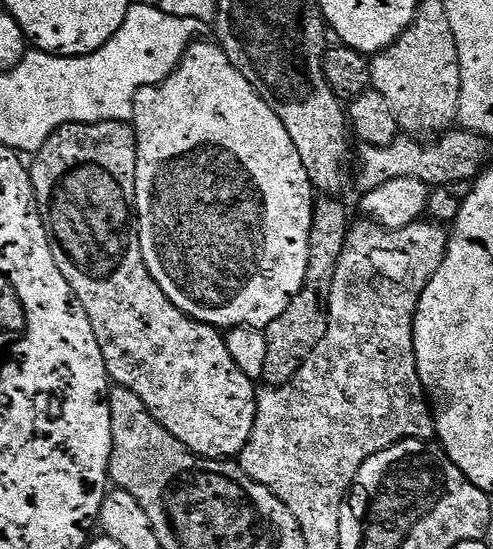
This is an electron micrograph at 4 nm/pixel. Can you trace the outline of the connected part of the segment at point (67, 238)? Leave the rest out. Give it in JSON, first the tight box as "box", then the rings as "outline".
{"box":[29,122,257,459],"outline":[[[97,122],[97,123],[67,123],[57,128],[39,152],[34,155],[35,163],[30,163],[29,173],[31,187],[35,189],[35,203],[39,206],[39,215],[43,217],[43,226],[47,230],[47,238],[51,242],[53,260],[57,268],[61,268],[61,276],[73,288],[83,312],[89,316],[98,347],[101,348],[102,359],[105,360],[108,377],[119,386],[127,387],[145,404],[145,408],[159,424],[161,424],[175,439],[181,440],[194,454],[203,458],[234,459],[245,448],[255,423],[255,403],[257,401],[257,386],[252,378],[245,376],[241,368],[237,368],[233,356],[229,356],[227,339],[216,327],[205,322],[199,322],[193,317],[182,313],[167,296],[161,292],[160,285],[153,280],[149,268],[141,252],[139,228],[135,216],[135,169],[137,168],[137,140],[135,128],[131,122]]]}

